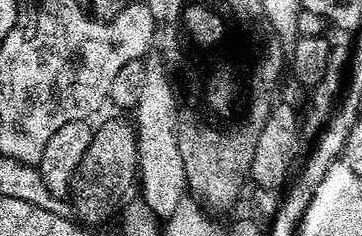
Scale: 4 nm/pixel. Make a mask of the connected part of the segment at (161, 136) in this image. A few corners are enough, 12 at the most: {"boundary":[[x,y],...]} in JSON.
{"boundary":[[146,60],[135,106],[140,200],[158,219],[187,191],[170,70]]}

